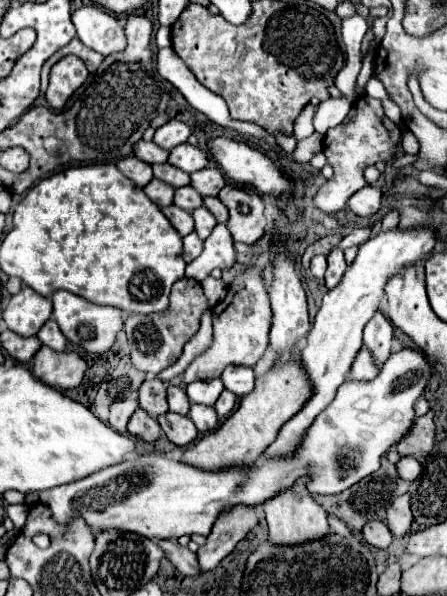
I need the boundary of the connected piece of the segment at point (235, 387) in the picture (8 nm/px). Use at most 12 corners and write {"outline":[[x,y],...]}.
{"outline":[[226,367],[222,383],[242,397],[254,389],[254,371]]}

